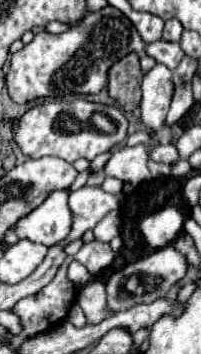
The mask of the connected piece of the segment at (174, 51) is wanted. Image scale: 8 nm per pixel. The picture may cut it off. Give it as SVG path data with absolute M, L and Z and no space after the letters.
M155 41L155 43L149 43L145 47L147 55L151 55L157 63L163 63L167 65L169 69L175 69L181 59L183 59L183 49L177 45L177 43L171 43L171 41Z

